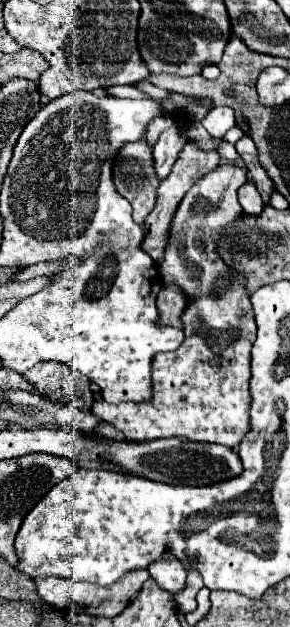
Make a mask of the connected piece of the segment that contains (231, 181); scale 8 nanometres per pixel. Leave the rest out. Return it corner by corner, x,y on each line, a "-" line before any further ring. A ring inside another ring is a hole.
227,164
219,166
193,184
173,214
159,274
163,284
175,284
187,296
187,306
181,314
185,340
177,350
153,356
151,400
121,404
97,400
91,408
99,420
121,430
127,440
143,442
181,436
237,448
241,436
247,432
251,402
249,366
257,324
243,272
225,264
217,248
223,230
241,220
243,208
237,202
237,190
245,182
247,170
-
215,280
227,284
221,294
217,294

